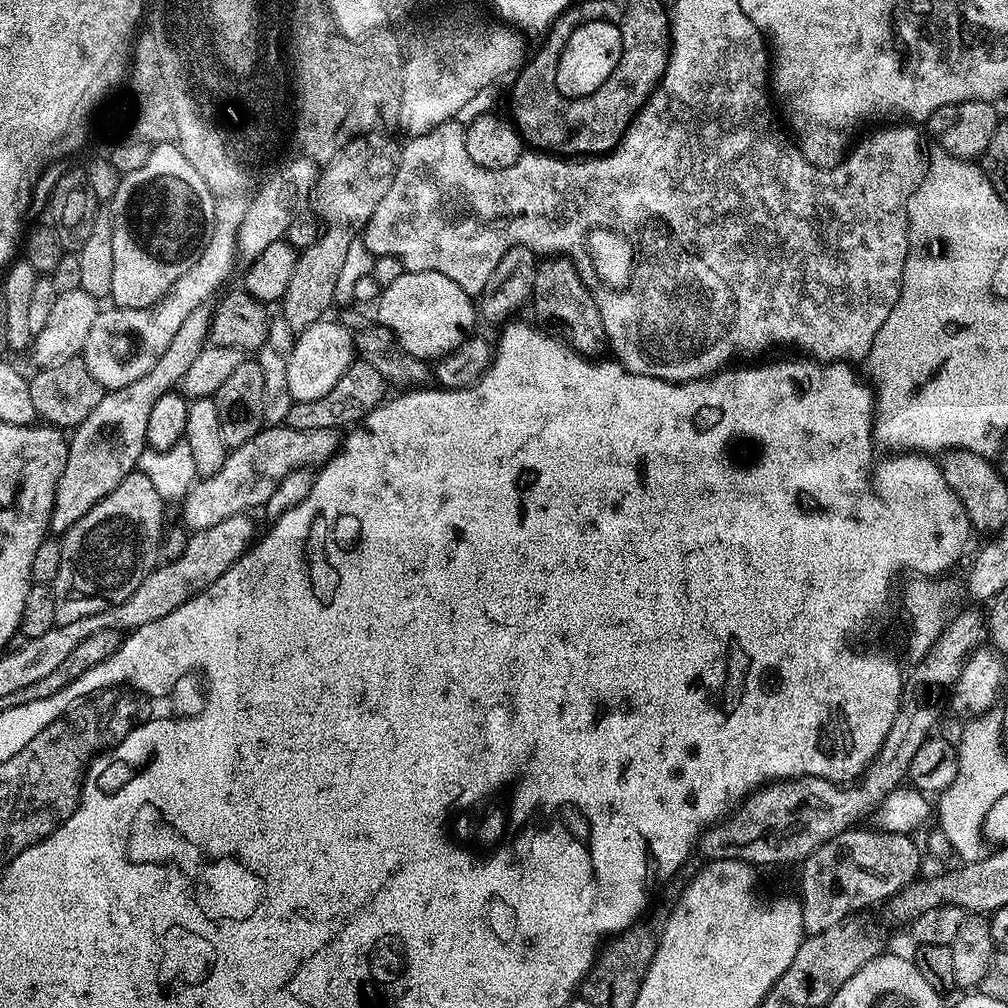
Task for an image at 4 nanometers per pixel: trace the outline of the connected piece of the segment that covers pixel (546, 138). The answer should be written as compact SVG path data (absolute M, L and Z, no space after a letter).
M526 60L516 75L518 76L515 78L512 86L513 110L510 114L521 137L531 147L539 151L547 151L562 156L605 155L623 140L629 125L632 124L635 116L642 109L639 104L612 104L612 108L616 108L616 128L596 128L596 124L592 124L592 128L580 128L580 116L576 116L576 108L568 108L568 104L564 104L568 97L557 90L557 70L555 68L552 68L552 76L548 76L548 72L544 72L544 80L536 80L536 64L531 64L531 62Z

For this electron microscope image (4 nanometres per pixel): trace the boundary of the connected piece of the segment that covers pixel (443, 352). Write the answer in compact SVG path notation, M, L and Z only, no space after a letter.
M404 271L402 278L394 278L394 282L383 285L374 309L375 319L392 331L407 352L429 362L449 356L454 349L462 346L478 321L478 308L473 297L468 296L458 282L450 282L446 274L437 272Z

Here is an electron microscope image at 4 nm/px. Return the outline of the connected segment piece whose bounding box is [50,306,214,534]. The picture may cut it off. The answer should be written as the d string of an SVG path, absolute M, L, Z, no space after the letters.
M208 306L194 310L190 314L190 318L186 318L186 322L182 322L178 334L174 334L170 346L166 346L166 351L162 353L162 358L158 358L158 362L154 362L154 366L150 370L146 370L146 374L142 374L142 378L138 378L138 382L130 382L130 386L105 391L102 402L98 402L98 406L94 406L94 410L90 410L90 415L71 433L68 440L66 466L62 470L62 478L58 478L56 497L52 507L50 528L53 533L67 532L74 526L74 522L78 522L78 518L85 516L98 501L106 498L110 494L110 490L114 490L114 486L118 486L118 482L122 482L122 478L137 471L140 455L146 451L148 442L146 422L150 418L150 410L154 410L154 402L158 402L158 398L162 398L162 394L173 391L179 385L186 370L190 370L190 365L194 363L194 358L198 358L198 354L202 354L202 350L209 343L208 328L212 325L213 313L213 309Z

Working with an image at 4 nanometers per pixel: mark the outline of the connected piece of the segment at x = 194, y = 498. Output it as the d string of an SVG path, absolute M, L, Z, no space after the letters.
M287 426L261 428L258 434L254 434L254 438L250 438L250 442L242 442L242 446L229 451L226 462L218 474L207 476L192 485L188 495L182 500L182 504L184 504L183 527L189 530L209 528L231 516L249 513L252 510L250 508L257 507L256 509L259 509L267 504L270 494L274 494L274 490L278 490L281 480L300 469L312 470L317 466L327 464L336 455L341 443L341 433L334 428L330 430L294 430Z

